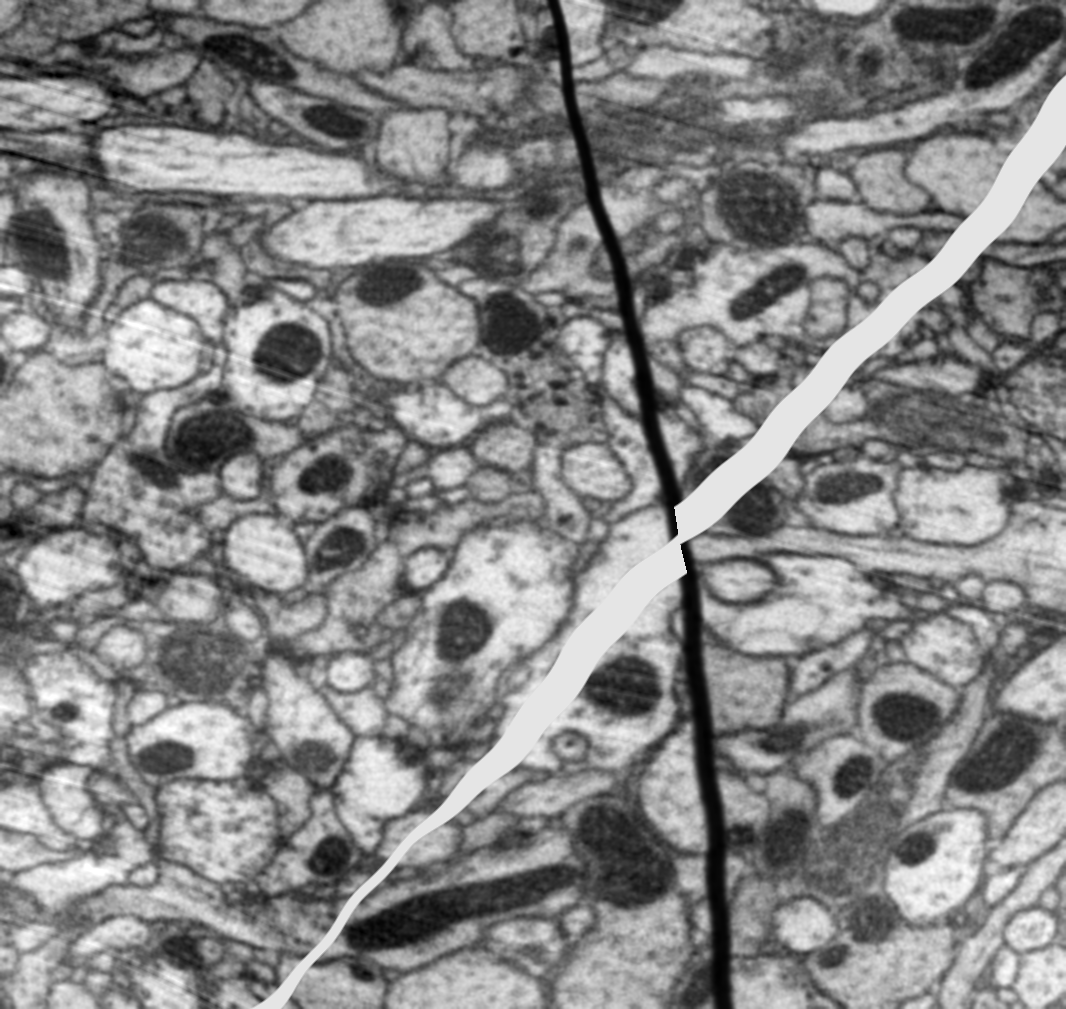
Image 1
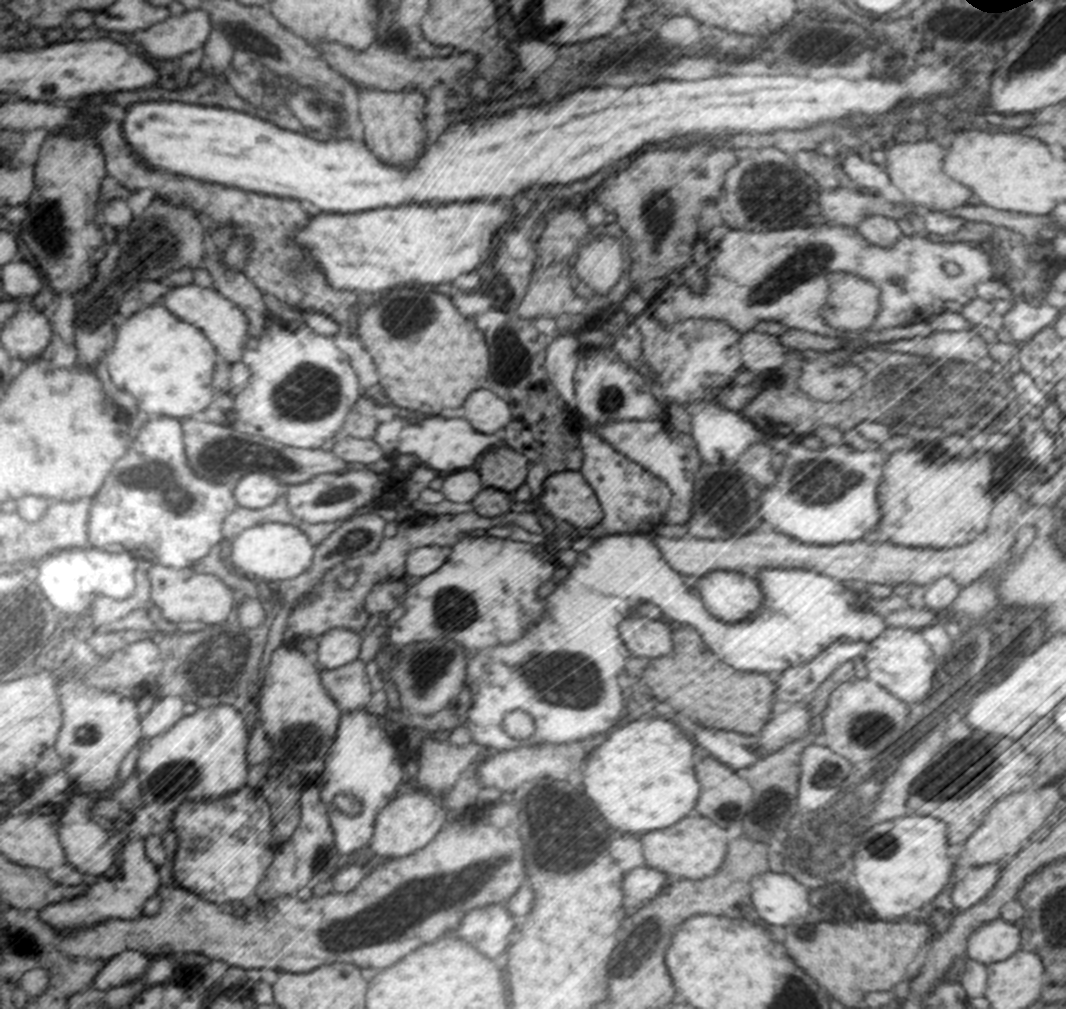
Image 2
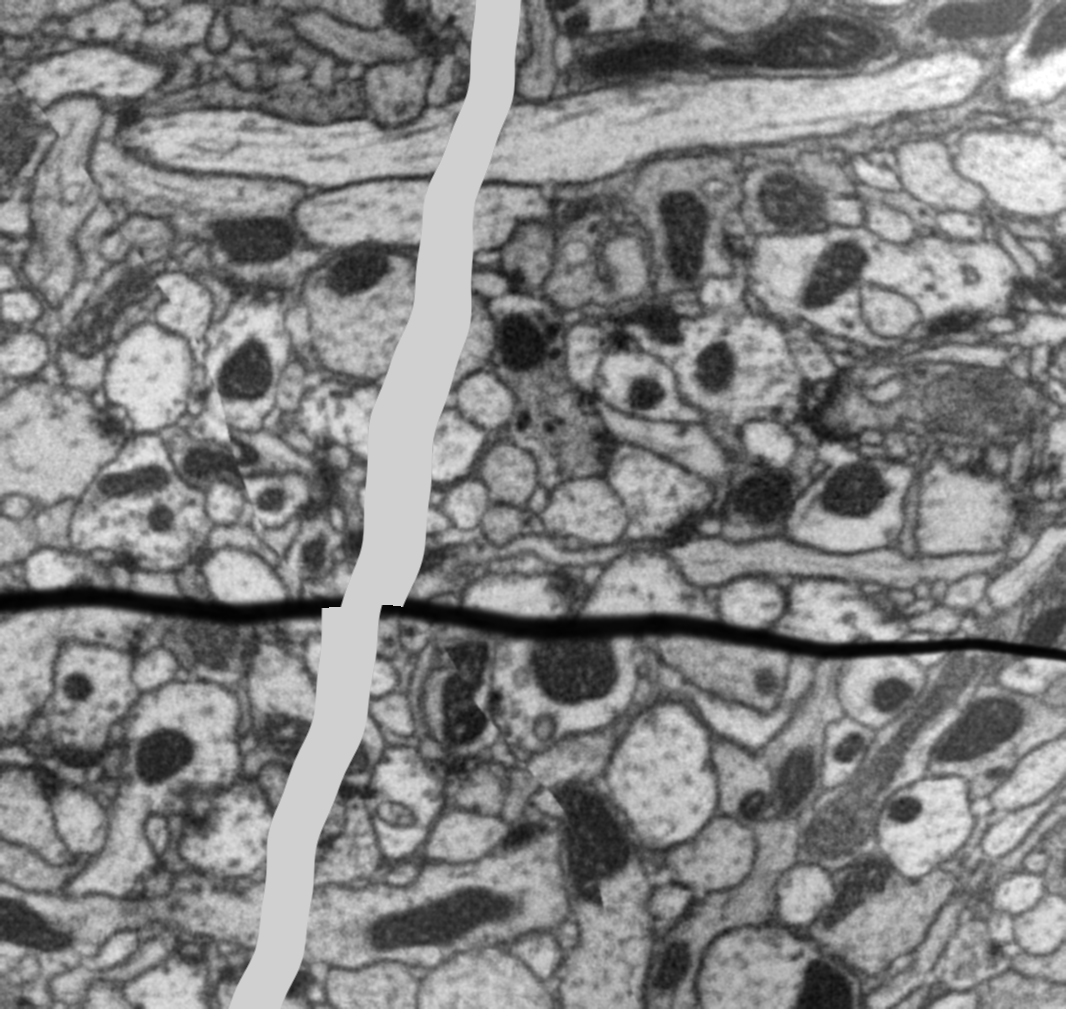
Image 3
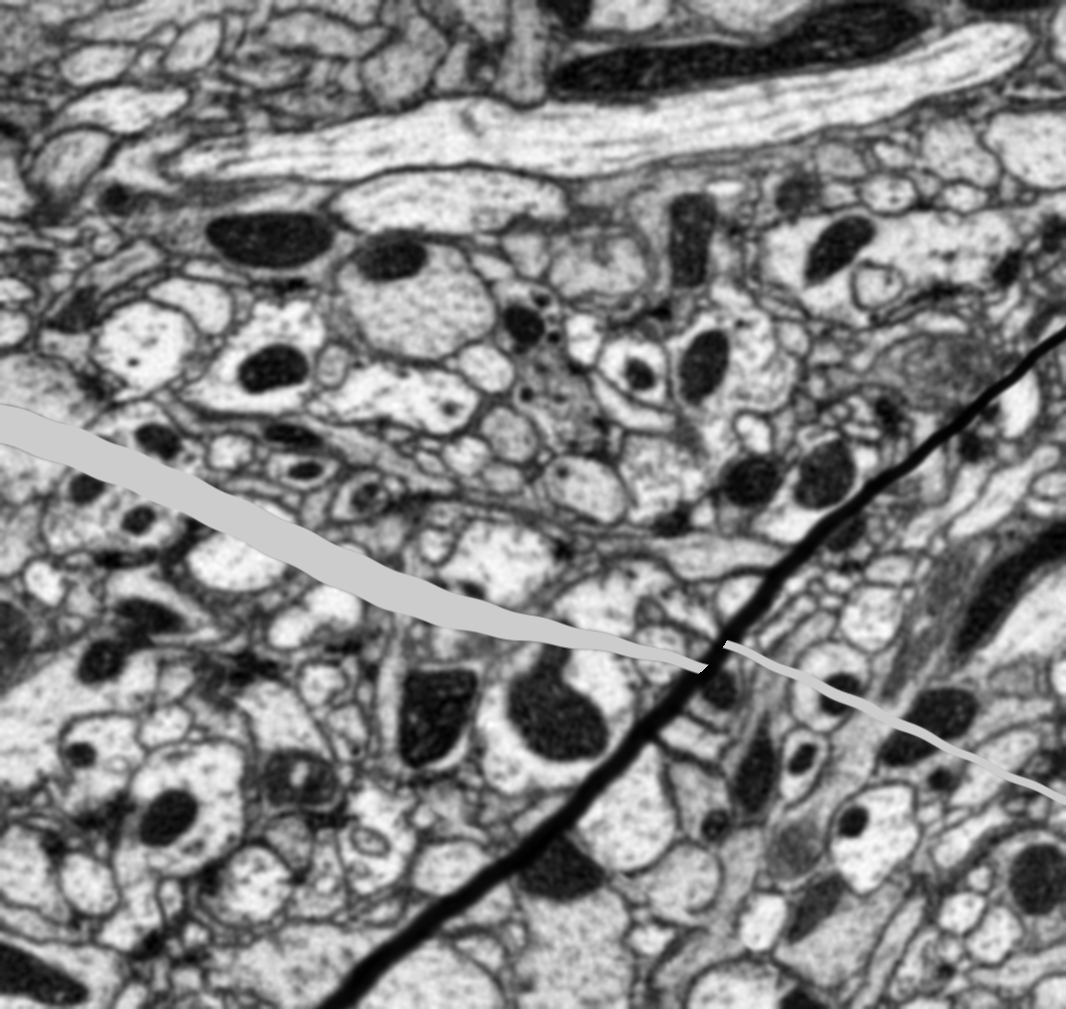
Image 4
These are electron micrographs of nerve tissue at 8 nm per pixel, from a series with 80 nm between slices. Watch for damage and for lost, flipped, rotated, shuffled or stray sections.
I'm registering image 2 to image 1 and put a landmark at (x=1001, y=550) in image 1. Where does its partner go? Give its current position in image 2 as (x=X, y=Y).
(x=977, y=557)

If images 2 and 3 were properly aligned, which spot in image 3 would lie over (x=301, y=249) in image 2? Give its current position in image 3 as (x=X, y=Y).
(x=271, y=225)

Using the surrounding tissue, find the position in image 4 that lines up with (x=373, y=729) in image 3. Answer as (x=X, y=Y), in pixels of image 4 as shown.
(x=325, y=738)

